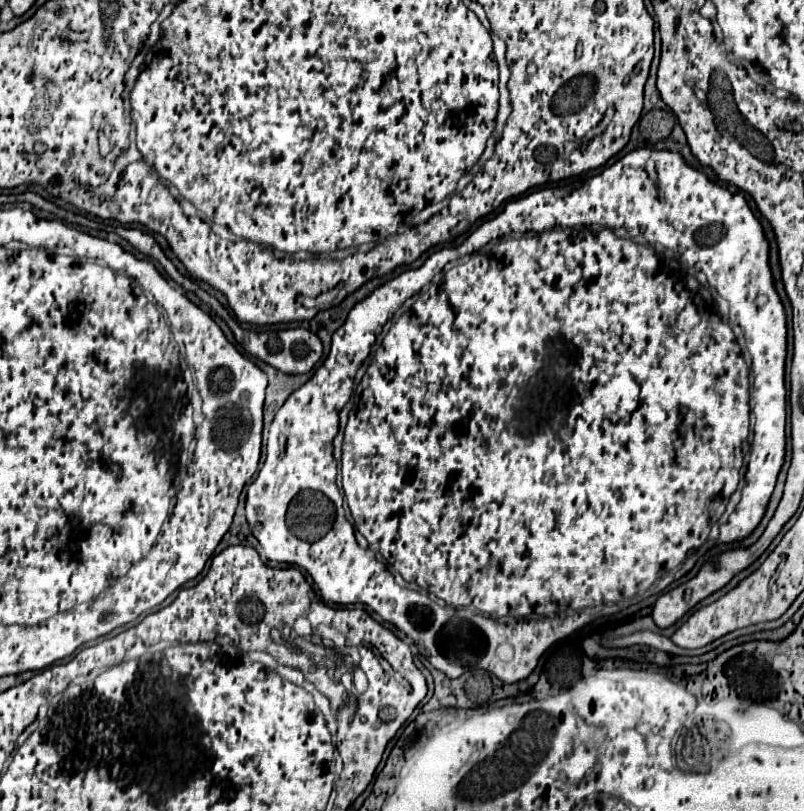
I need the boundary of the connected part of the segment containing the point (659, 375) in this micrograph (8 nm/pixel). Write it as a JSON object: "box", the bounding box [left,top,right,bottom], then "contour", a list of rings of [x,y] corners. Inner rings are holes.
{"box":[245,149,787,683],"contour":[[[635,149],[635,151],[631,151],[631,153],[627,153],[627,155],[625,155],[625,157],[621,157],[621,159],[619,159],[619,161],[615,161],[615,163],[613,163],[613,165],[611,165],[611,167],[607,167],[607,169],[605,169],[605,171],[603,171],[603,173],[599,173],[599,175],[595,175],[595,177],[589,177],[589,179],[585,179],[585,181],[583,181],[583,185],[579,185],[579,187],[573,187],[573,185],[561,185],[561,187],[547,187],[547,189],[541,189],[541,191],[535,191],[535,193],[531,193],[531,195],[527,195],[527,197],[523,197],[523,199],[519,199],[519,201],[511,201],[511,203],[509,203],[509,205],[507,205],[507,207],[505,207],[505,209],[503,209],[503,211],[501,211],[501,213],[499,213],[499,214],[498,214],[498,215],[497,215],[497,216],[496,216],[496,217],[495,217],[495,218],[493,218],[493,219],[492,219],[492,220],[490,220],[490,221],[486,221],[486,222],[485,222],[485,223],[483,223],[483,224],[482,224],[482,225],[481,225],[481,226],[480,226],[480,227],[479,227],[479,228],[477,228],[477,229],[476,229],[476,230],[475,230],[475,231],[473,231],[473,232],[472,232],[472,233],[471,233],[471,234],[470,234],[470,235],[469,235],[469,237],[468,237],[468,238],[467,238],[467,239],[466,239],[466,240],[465,240],[465,241],[464,241],[464,242],[463,242],[463,244],[461,244],[461,245],[458,245],[458,246],[453,246],[453,247],[446,247],[446,248],[444,248],[444,249],[442,249],[442,250],[440,250],[440,251],[439,251],[439,253],[435,253],[435,255],[433,255],[433,257],[431,257],[431,261],[429,261],[429,263],[425,263],[425,265],[423,265],[423,267],[419,267],[419,269],[411,269],[411,271],[405,271],[405,273],[401,273],[401,275],[397,275],[397,277],[395,277],[395,279],[391,279],[391,281],[387,281],[387,283],[385,283],[385,285],[381,285],[381,287],[379,287],[379,289],[375,289],[375,291],[373,291],[373,293],[371,293],[371,295],[369,295],[369,297],[365,297],[365,299],[363,299],[363,301],[359,301],[359,303],[357,303],[357,305],[355,305],[355,307],[353,307],[353,309],[351,309],[351,313],[349,313],[349,317],[347,317],[347,321],[345,321],[345,323],[343,323],[343,325],[341,325],[341,327],[339,327],[339,329],[337,329],[337,331],[335,331],[335,333],[333,333],[333,345],[331,345],[331,353],[329,353],[329,355],[327,355],[327,359],[325,359],[325,363],[323,363],[323,365],[321,365],[321,367],[319,367],[319,369],[317,369],[317,371],[315,371],[315,375],[313,375],[313,377],[311,377],[311,379],[309,379],[309,381],[307,381],[307,383],[305,383],[305,385],[303,385],[303,387],[299,387],[299,389],[297,389],[297,391],[293,391],[293,393],[291,393],[291,397],[289,397],[289,399],[287,399],[287,401],[285,401],[285,405],[283,405],[283,407],[281,407],[281,409],[279,409],[279,411],[277,411],[277,413],[276,413],[276,414],[275,414],[275,419],[273,419],[273,421],[272,421],[272,423],[271,423],[271,425],[270,425],[270,429],[269,429],[269,439],[268,439],[268,442],[267,442],[267,459],[265,459],[265,463],[263,463],[263,467],[261,467],[261,469],[259,469],[259,475],[257,475],[257,479],[255,479],[255,483],[251,483],[251,485],[249,485],[249,489],[247,489],[247,503],[245,503],[245,509],[247,509],[247,521],[249,521],[249,527],[251,527],[251,531],[253,531],[253,535],[255,535],[255,537],[257,537],[257,539],[259,539],[259,543],[261,543],[261,547],[263,547],[263,553],[265,553],[265,557],[267,557],[267,559],[268,559],[268,560],[269,560],[269,561],[271,561],[271,562],[273,562],[273,563],[291,563],[291,565],[299,565],[299,567],[303,567],[303,569],[305,569],[305,571],[309,571],[309,575],[311,575],[311,577],[313,577],[313,581],[315,581],[315,583],[317,583],[317,587],[319,587],[319,591],[321,591],[321,595],[323,595],[323,599],[325,599],[325,601],[331,601],[331,603],[335,603],[335,604],[339,604],[339,605],[350,605],[350,606],[351,606],[351,605],[355,605],[355,604],[361,604],[361,603],[362,603],[362,604],[364,604],[364,605],[366,605],[366,606],[368,606],[368,607],[370,607],[370,609],[371,609],[371,610],[373,610],[373,612],[374,612],[374,613],[376,613],[376,614],[377,614],[377,615],[378,615],[378,616],[379,616],[379,618],[381,618],[381,619],[383,619],[383,621],[387,621],[387,623],[391,623],[391,624],[392,624],[392,625],[395,625],[395,627],[397,627],[397,629],[401,629],[401,631],[403,631],[403,633],[405,633],[405,635],[407,635],[407,637],[409,637],[409,639],[413,639],[413,643],[415,643],[415,645],[419,645],[419,647],[421,647],[421,649],[423,649],[423,651],[425,651],[425,657],[427,657],[427,659],[429,659],[429,661],[431,661],[431,665],[433,665],[433,667],[435,667],[435,669],[439,669],[439,671],[443,671],[443,673],[445,673],[445,675],[447,675],[447,677],[449,677],[449,679],[457,679],[457,677],[459,677],[459,675],[461,675],[461,673],[465,673],[465,671],[469,671],[469,669],[485,669],[485,671],[489,671],[489,673],[493,673],[493,675],[497,675],[497,677],[499,677],[499,679],[501,679],[501,681],[503,681],[503,683],[515,683],[515,681],[521,681],[521,679],[525,679],[525,677],[527,677],[527,675],[529,675],[529,673],[531,673],[531,671],[533,671],[533,669],[535,669],[535,665],[537,665],[537,661],[539,661],[539,657],[541,657],[541,655],[543,655],[543,653],[545,653],[545,651],[547,651],[547,649],[549,649],[549,647],[551,647],[551,645],[553,645],[553,643],[555,643],[555,641],[561,641],[561,639],[565,639],[565,637],[569,637],[569,635],[571,635],[571,633],[575,633],[575,631],[579,631],[579,629],[581,629],[581,627],[583,627],[583,625],[587,625],[587,623],[591,623],[591,621],[593,621],[593,615],[587,615],[587,613],[579,613],[579,615],[577,615],[577,617],[575,617],[575,619],[571,619],[571,617],[567,617],[567,619],[563,619],[563,621],[561,621],[561,617],[552,617],[552,616],[554,616],[554,615],[555,615],[555,614],[553,614],[553,613],[562,613],[562,612],[564,612],[564,606],[568,606],[568,607],[571,607],[571,608],[573,608],[573,609],[583,609],[583,607],[595,607],[595,605],[603,605],[603,603],[617,603],[617,601],[623,601],[623,599],[627,599],[627,597],[633,597],[633,595],[635,595],[635,593],[639,593],[639,591],[643,591],[643,589],[647,589],[647,587],[649,587],[649,585],[651,585],[651,583],[653,583],[653,581],[655,581],[655,579],[659,579],[659,577],[661,577],[661,575],[663,575],[663,573],[667,573],[667,571],[671,571],[671,569],[675,569],[675,567],[677,567],[677,565],[679,565],[679,563],[681,563],[681,561],[685,561],[685,557],[687,557],[687,555],[689,555],[689,551],[693,551],[693,549],[697,549],[697,547],[701,547],[701,545],[703,545],[703,541],[705,541],[705,539],[707,539],[707,535],[709,535],[709,529],[711,529],[711,525],[713,525],[713,521],[717,521],[717,519],[719,519],[719,515],[721,515],[721,513],[723,513],[723,511],[725,511],[725,505],[727,505],[727,499],[729,499],[729,495],[731,495],[731,493],[733,493],[733,491],[735,491],[735,489],[737,489],[737,483],[739,483],[739,469],[741,469],[741,465],[743,465],[743,457],[745,457],[745,453],[747,453],[747,451],[749,451],[749,441],[747,441],[747,437],[749,437],[749,411],[751,411],[751,409],[749,409],[749,369],[747,369],[747,365],[745,365],[745,361],[743,361],[743,359],[741,359],[741,353],[739,353],[739,345],[737,345],[737,343],[735,343],[735,335],[733,335],[733,331],[731,331],[731,327],[729,327],[729,323],[727,323],[727,319],[725,319],[725,317],[723,317],[723,315],[721,315],[721,311],[719,311],[719,307],[717,307],[717,299],[715,299],[715,294],[718,294],[718,295],[720,295],[720,296],[721,296],[721,297],[725,297],[725,299],[727,299],[727,303],[729,303],[729,309],[731,309],[731,311],[729,311],[729,317],[731,317],[731,323],[735,323],[735,325],[739,325],[739,327],[741,327],[741,329],[743,329],[743,333],[745,333],[745,343],[746,343],[746,346],[747,346],[747,349],[749,349],[749,353],[751,353],[751,375],[753,375],[753,383],[751,383],[751,397],[753,397],[753,399],[755,399],[755,405],[753,405],[753,413],[755,413],[755,429],[753,429],[753,433],[755,433],[755,435],[753,435],[753,445],[751,445],[751,459],[749,459],[749,465],[747,465],[747,483],[745,483],[745,487],[743,487],[743,495],[741,495],[741,501],[739,501],[739,503],[737,503],[737,507],[735,507],[735,511],[733,511],[733,513],[731,513],[731,515],[729,515],[729,519],[727,519],[727,523],[723,523],[723,525],[719,525],[719,537],[721,537],[721,541],[737,541],[737,539],[743,539],[743,537],[745,537],[745,535],[749,535],[749,533],[751,533],[751,531],[753,531],[753,529],[755,529],[755,527],[757,527],[757,525],[759,525],[759,521],[761,521],[761,517],[763,517],[763,513],[765,513],[765,507],[767,507],[767,501],[769,501],[769,497],[771,497],[771,493],[773,493],[773,487],[775,487],[775,479],[777,479],[777,475],[779,475],[779,469],[781,469],[781,465],[783,465],[783,461],[785,461],[785,355],[787,355],[787,327],[785,327],[785,309],[783,309],[783,305],[781,305],[781,299],[779,299],[779,295],[777,295],[777,291],[775,291],[775,285],[773,285],[773,277],[771,277],[771,269],[769,269],[769,243],[767,243],[767,239],[765,239],[765,235],[763,235],[763,229],[761,229],[761,223],[759,223],[759,221],[757,221],[757,217],[755,217],[755,215],[753,215],[753,211],[751,211],[751,209],[749,209],[749,205],[747,205],[747,201],[745,201],[745,197],[743,197],[743,193],[739,193],[739,191],[733,191],[733,189],[731,189],[731,187],[725,187],[725,185],[721,185],[721,183],[717,183],[717,181],[713,181],[713,179],[711,179],[711,177],[709,177],[709,175],[707,175],[707,173],[703,173],[703,171],[697,171],[697,169],[693,169],[693,167],[689,167],[689,165],[687,165],[687,163],[685,163],[685,161],[683,161],[683,157],[681,157],[681,155],[679,155],[679,153],[675,153],[675,151],[655,151],[655,149]],[[465,255],[469,255],[469,261],[467,261],[467,263],[463,263],[463,265],[455,265],[455,267],[453,267],[453,269],[449,269],[449,271],[445,271],[445,267],[447,267],[447,263],[453,263],[453,261],[457,261],[457,259],[459,259],[459,257],[465,257]],[[695,273],[705,273],[705,275],[707,275],[707,281],[709,281],[709,285],[711,285],[711,287],[715,287],[715,289],[711,289],[711,287],[709,287],[709,285],[705,285],[705,283],[699,283],[699,281],[697,281],[697,277],[695,277]],[[415,293],[417,293],[417,295],[419,295],[419,299],[417,299],[417,301],[415,301],[415,305],[413,305],[413,309],[411,309],[411,311],[409,311],[409,313],[405,313],[405,315],[403,315],[403,317],[401,317],[401,319],[399,319],[399,321],[397,321],[397,323],[393,323],[393,327],[391,327],[391,331],[389,331],[389,333],[387,333],[387,335],[385,335],[385,339],[383,339],[383,343],[381,343],[381,347],[379,347],[379,349],[377,349],[377,353],[375,353],[375,350],[373,350],[373,351],[372,351],[372,352],[371,352],[371,347],[373,347],[373,341],[377,341],[377,335],[379,335],[379,333],[381,333],[381,329],[383,329],[383,325],[385,325],[385,323],[387,323],[387,321],[389,321],[389,319],[391,319],[391,317],[393,317],[393,315],[395,315],[395,313],[397,313],[397,311],[399,311],[399,307],[401,307],[401,305],[403,305],[403,303],[405,303],[405,301],[407,301],[407,299],[409,299],[409,297],[411,297],[411,295],[415,295]],[[355,373],[356,373],[356,375],[364,375],[364,374],[365,374],[365,377],[363,377],[363,379],[361,379],[361,383],[359,383],[359,385],[357,385],[357,389],[355,389],[355,395],[353,395],[353,407],[351,407],[351,413],[349,413],[349,415],[348,415],[348,413],[347,413],[347,412],[348,412],[348,410],[349,410],[349,408],[346,408],[346,409],[345,409],[345,410],[344,410],[344,412],[346,412],[346,413],[345,413],[345,415],[342,415],[342,414],[341,414],[341,413],[339,413],[339,411],[341,411],[341,409],[343,409],[343,407],[345,407],[345,405],[347,405],[347,401],[349,401],[349,397],[351,397],[351,393],[353,393],[353,379],[355,379]],[[341,475],[343,475],[343,491],[345,491],[345,497],[347,497],[347,503],[349,503],[349,509],[351,509],[351,515],[353,515],[353,519],[355,519],[355,525],[357,525],[357,531],[361,531],[361,533],[363,533],[363,535],[365,535],[365,539],[367,539],[367,541],[369,541],[369,547],[371,547],[371,549],[373,549],[373,551],[377,551],[377,553],[381,553],[381,555],[383,555],[383,557],[385,557],[385,560],[384,560],[384,559],[382,559],[382,561],[383,561],[383,562],[385,562],[385,561],[387,561],[387,563],[389,563],[389,565],[391,565],[391,567],[393,567],[393,569],[395,569],[395,571],[397,571],[397,573],[401,573],[401,577],[403,577],[403,579],[405,579],[405,581],[411,581],[411,583],[417,583],[417,585],[419,585],[419,587],[421,587],[421,589],[425,589],[425,591],[427,591],[427,593],[445,593],[445,597],[453,597],[453,601],[457,601],[457,597],[469,597],[469,601],[473,601],[473,605],[481,605],[481,609],[489,609],[489,615],[495,615],[495,617],[503,617],[503,618],[501,618],[501,619],[500,619],[500,621],[497,621],[497,619],[493,619],[493,617],[489,617],[489,615],[483,615],[483,613],[475,613],[475,611],[473,611],[473,613],[471,613],[471,611],[467,611],[467,609],[465,609],[465,611],[461,611],[461,609],[459,609],[459,607],[451,607],[451,605],[445,605],[445,607],[441,607],[441,605],[439,605],[439,603],[435,603],[435,602],[434,602],[434,601],[432,601],[432,600],[431,600],[431,599],[430,599],[430,598],[429,598],[429,596],[428,596],[428,594],[426,594],[426,593],[425,593],[425,592],[422,592],[422,593],[421,593],[421,591],[411,591],[411,589],[403,589],[403,587],[399,587],[399,585],[395,585],[395,579],[393,579],[393,575],[391,575],[391,573],[389,573],[389,571],[387,571],[387,567],[385,567],[385,565],[383,565],[383,563],[381,563],[381,561],[377,561],[377,559],[375,559],[375,553],[373,553],[373,551],[367,551],[367,549],[363,549],[363,547],[359,547],[359,544],[362,544],[362,545],[365,545],[365,544],[367,544],[367,543],[366,543],[366,542],[365,542],[365,539],[364,539],[364,538],[363,538],[363,537],[362,537],[362,538],[360,538],[360,542],[359,542],[359,540],[358,540],[358,543],[357,543],[357,536],[356,536],[356,535],[355,535],[355,527],[353,527],[353,523],[351,523],[351,521],[347,521],[347,519],[345,519],[345,509],[343,509],[343,495],[341,495],[341,493],[339,493],[339,489],[340,489],[340,490],[342,490],[342,477],[341,477]],[[427,605],[428,605],[428,607],[429,607],[429,610],[430,610],[430,613],[433,613],[433,617],[432,617],[432,618],[431,618],[431,617],[430,617],[430,618],[429,618],[429,613],[425,613],[425,606],[427,606]],[[505,615],[513,615],[513,617],[531,617],[531,615],[539,615],[539,617],[533,617],[533,619],[514,619],[514,618],[513,618],[513,617],[505,617]],[[465,617],[467,617],[467,619],[469,619],[469,621],[471,621],[471,623],[473,623],[473,625],[451,625],[451,623],[453,623],[453,621],[455,621],[455,619],[465,619]]]}

